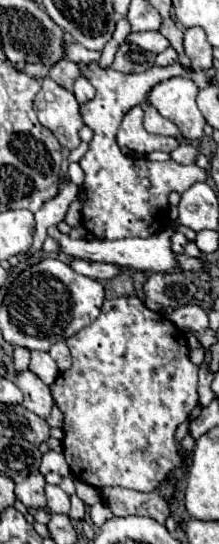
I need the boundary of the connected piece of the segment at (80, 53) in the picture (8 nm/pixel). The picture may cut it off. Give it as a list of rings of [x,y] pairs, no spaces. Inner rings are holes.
[[[69,43],[65,57],[71,59],[71,61],[89,65],[89,63],[93,63],[93,61],[98,61],[101,53],[99,53],[99,51],[89,51],[89,49],[85,49],[85,47],[79,47],[79,43]]]

